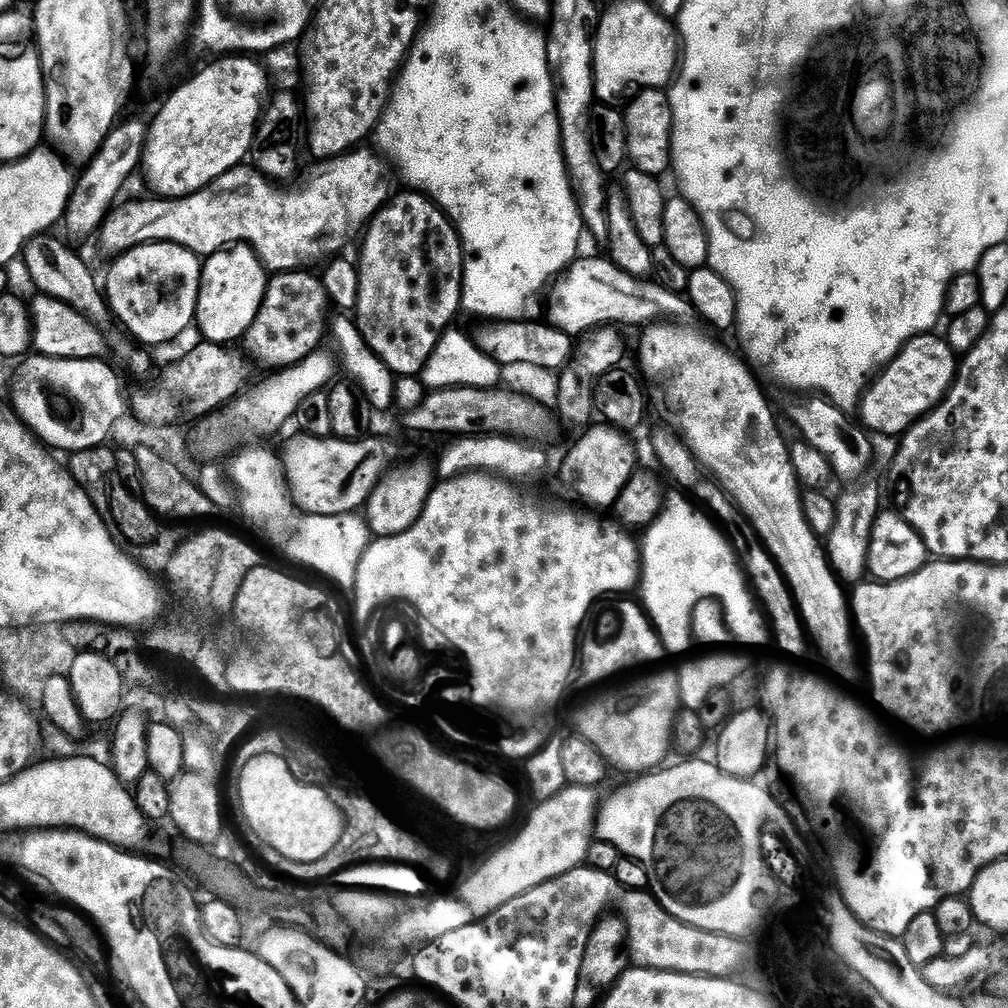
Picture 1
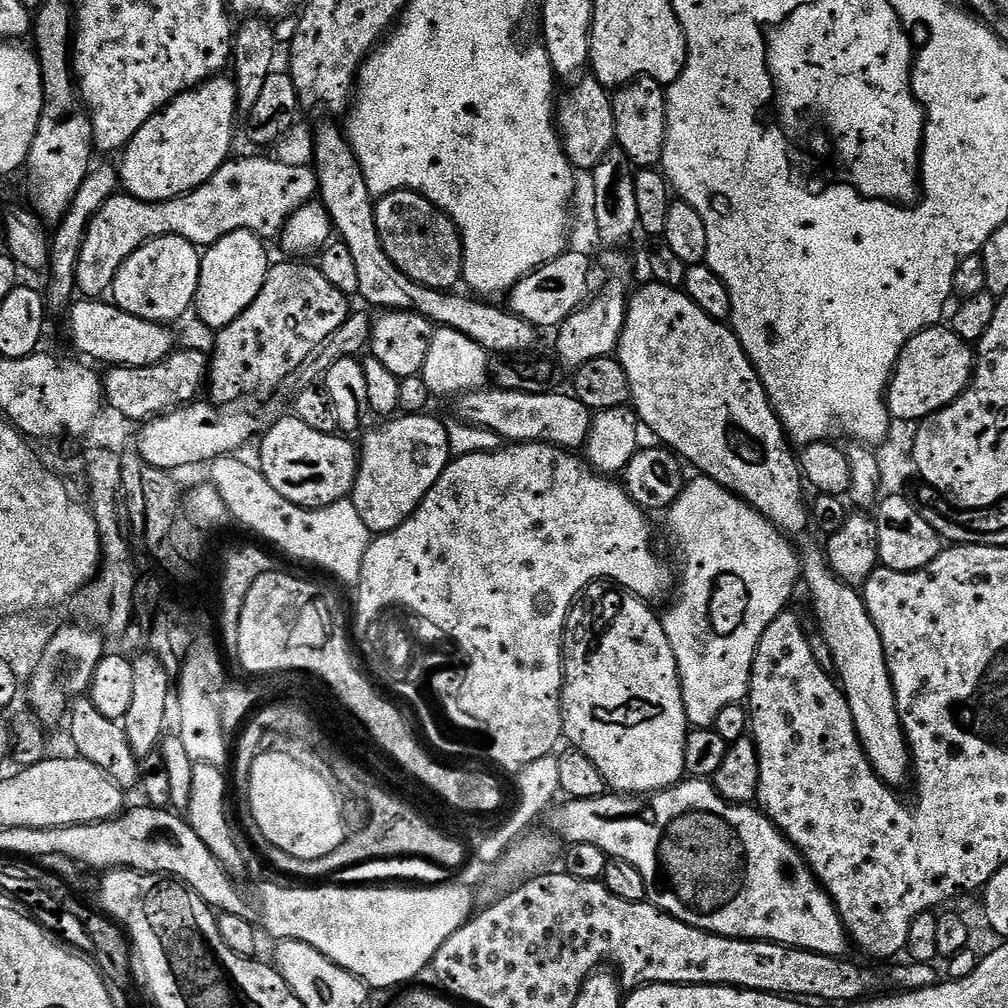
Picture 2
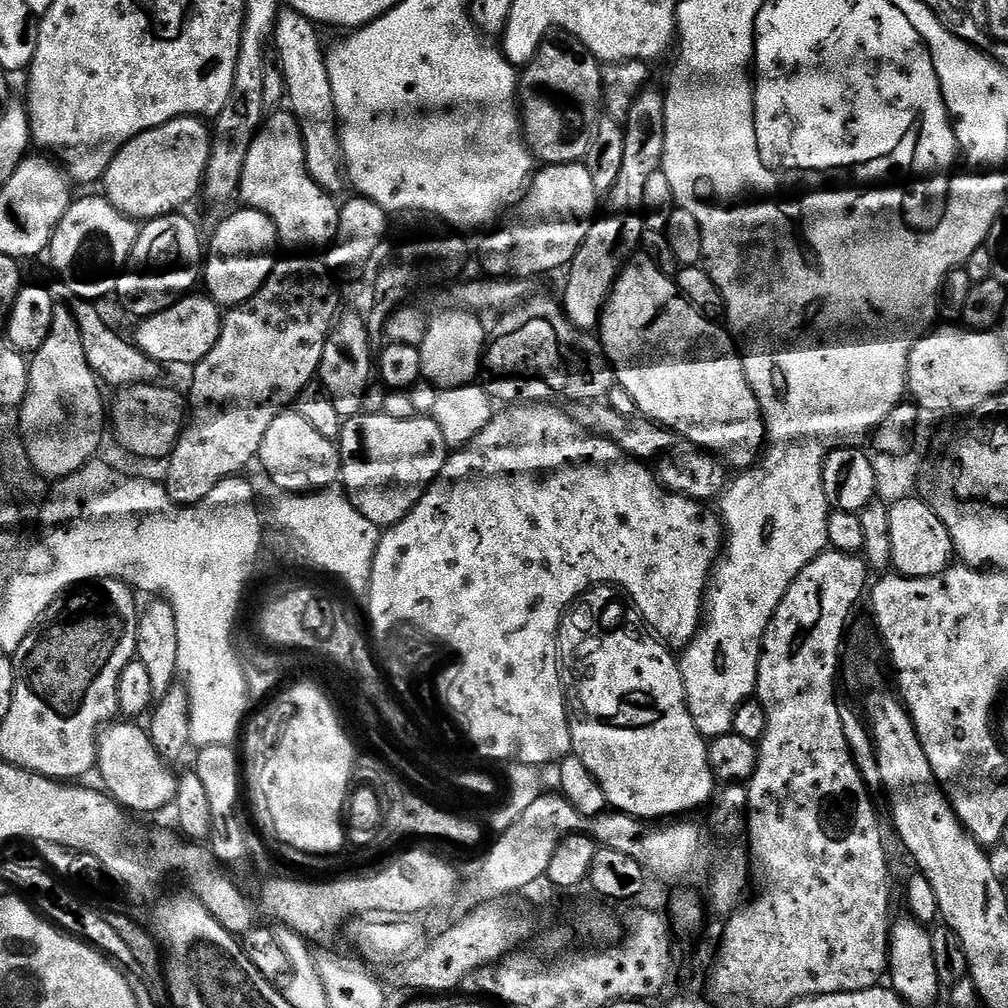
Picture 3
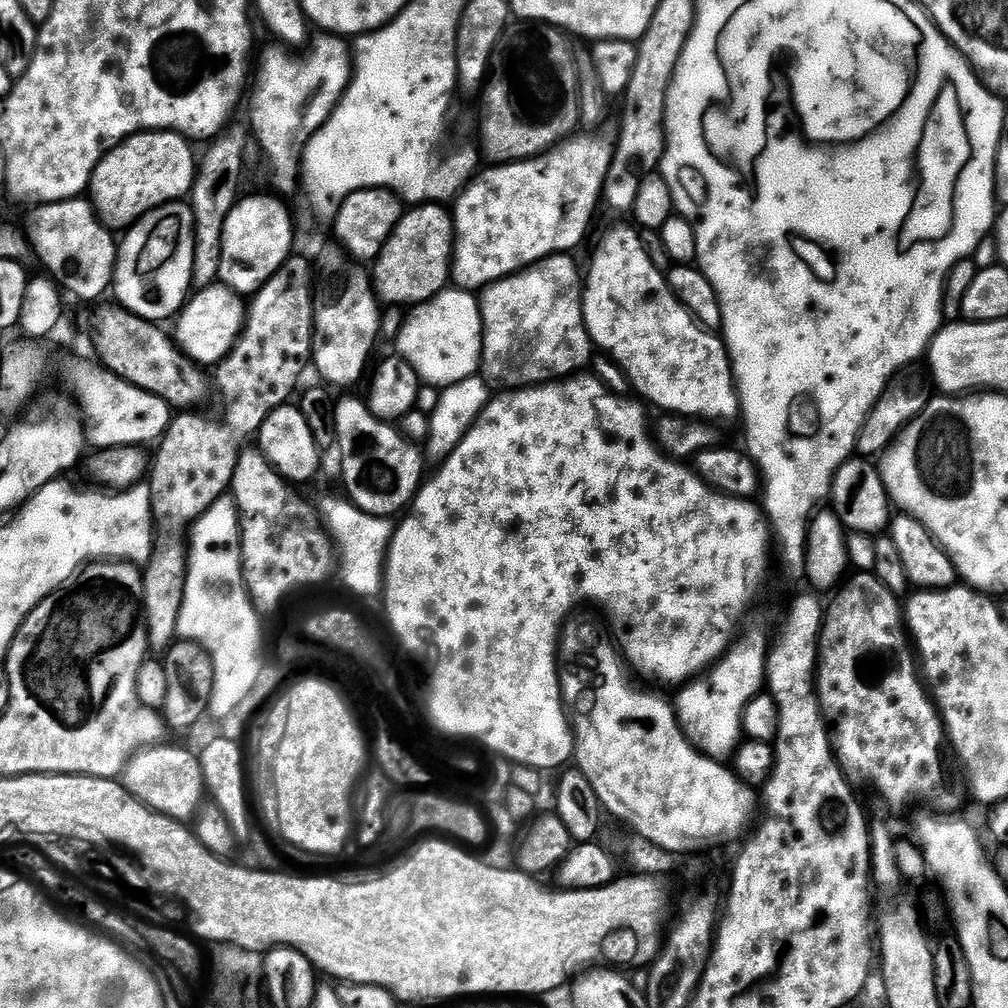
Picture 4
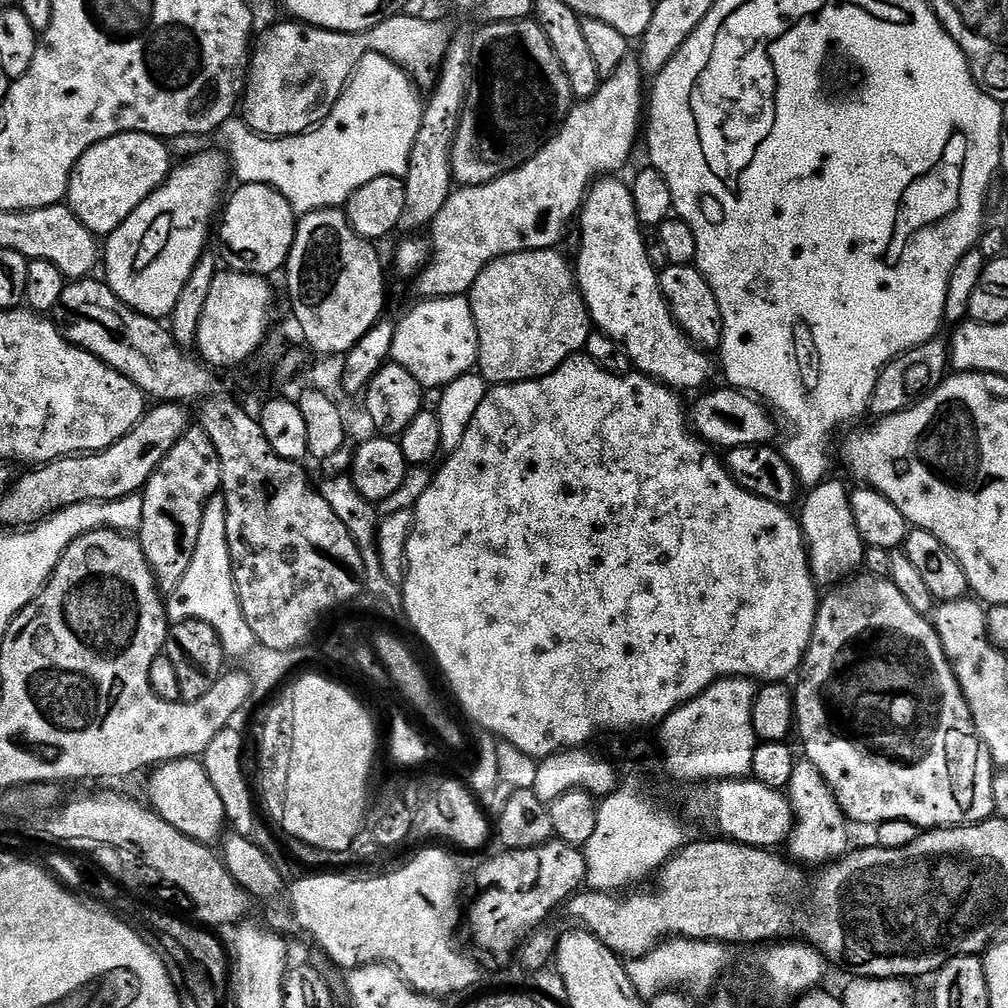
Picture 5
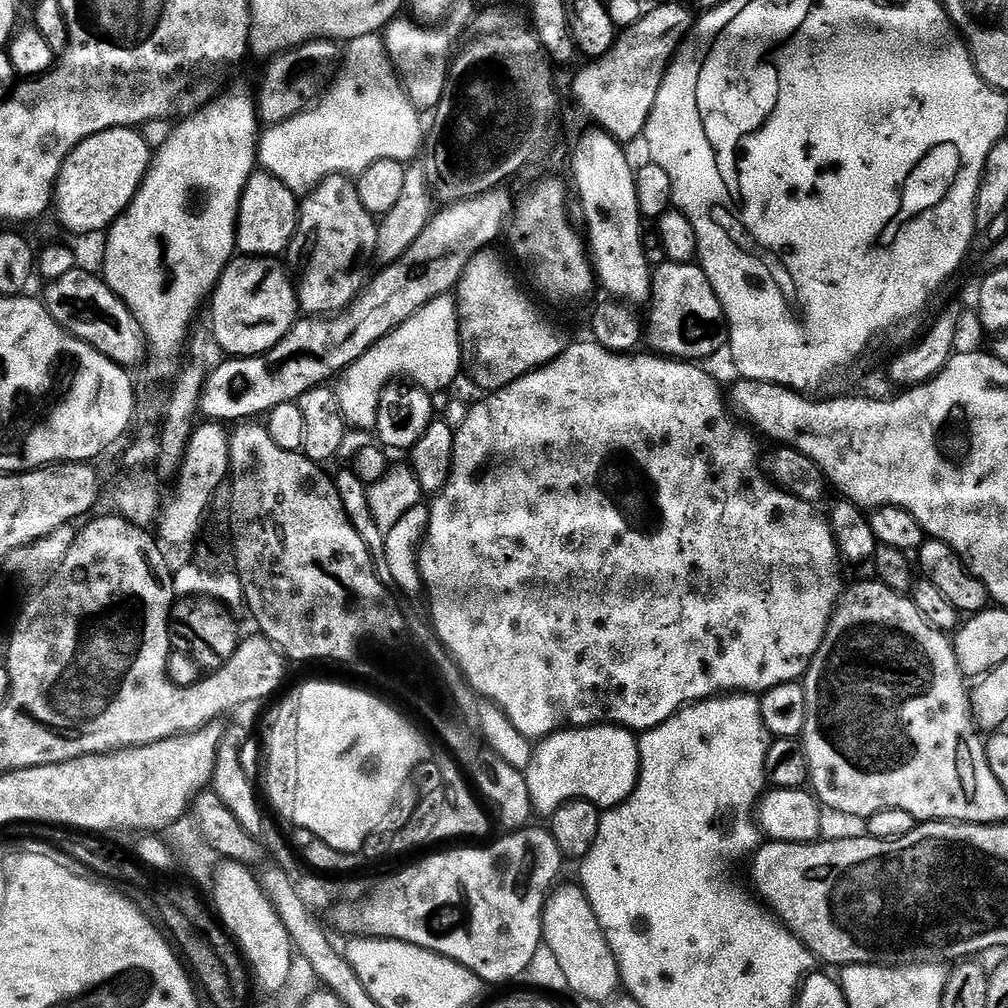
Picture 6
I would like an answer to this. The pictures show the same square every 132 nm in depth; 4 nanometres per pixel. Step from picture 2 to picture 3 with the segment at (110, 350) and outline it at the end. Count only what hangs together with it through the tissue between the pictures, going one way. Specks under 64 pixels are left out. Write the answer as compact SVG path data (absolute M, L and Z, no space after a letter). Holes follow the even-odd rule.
M184 294L169 306L161 307L160 311L145 316L136 328L134 343L140 351L160 366L166 364L188 364L194 366L218 342L222 323L222 308L207 294Z

